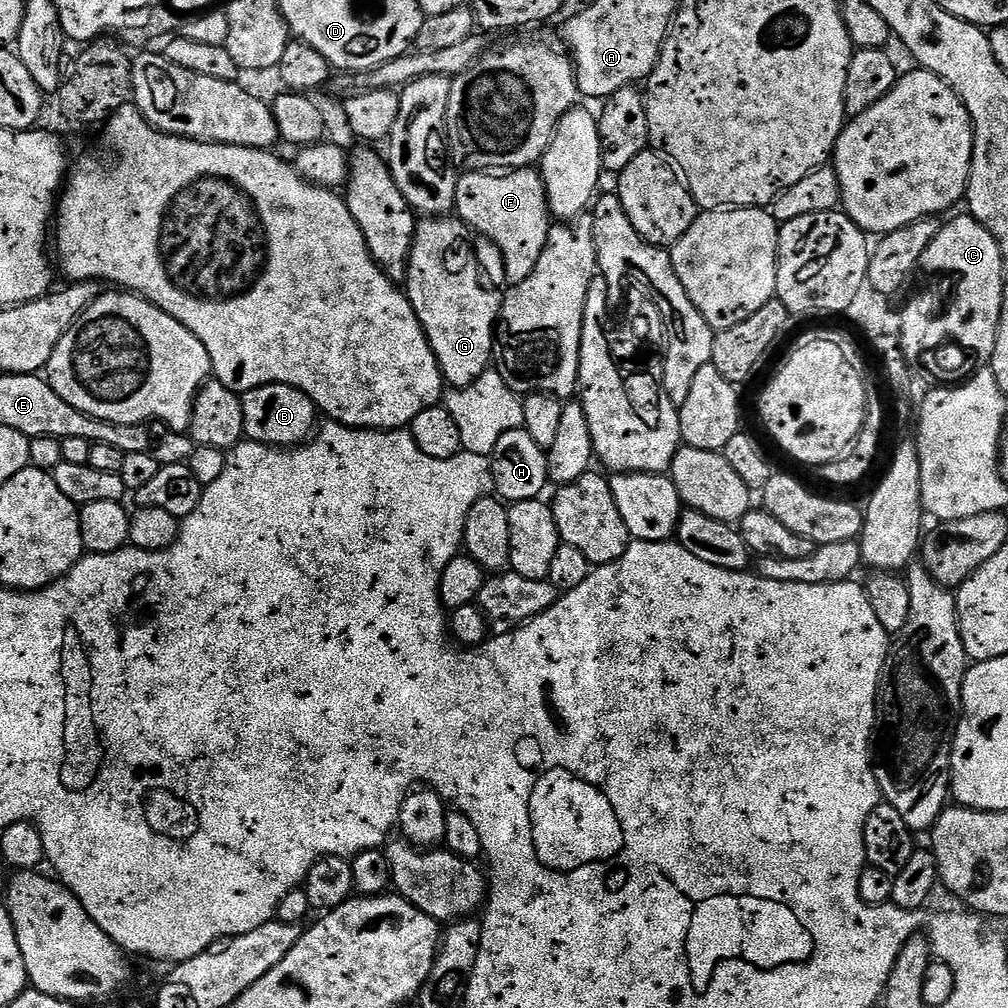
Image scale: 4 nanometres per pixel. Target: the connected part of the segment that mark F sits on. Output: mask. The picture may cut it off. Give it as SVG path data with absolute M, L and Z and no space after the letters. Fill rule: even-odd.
M532 168L508 170L503 174L489 174L486 172L469 172L461 175L456 182L455 215L465 222L473 233L481 237L488 237L496 244L505 260L505 272L508 284L515 286L526 282L538 266L538 258L542 258L542 250L548 241L550 227L550 213L548 211L548 195L544 189L544 179L539 171Z

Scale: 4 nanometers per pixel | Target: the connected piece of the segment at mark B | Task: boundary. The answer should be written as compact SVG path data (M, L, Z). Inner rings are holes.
M267 384L240 396L245 437L253 444L266 444L270 448L291 450L313 439L317 431L316 404L302 390L285 384Z

